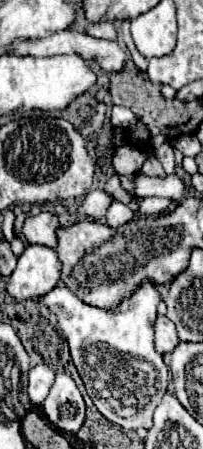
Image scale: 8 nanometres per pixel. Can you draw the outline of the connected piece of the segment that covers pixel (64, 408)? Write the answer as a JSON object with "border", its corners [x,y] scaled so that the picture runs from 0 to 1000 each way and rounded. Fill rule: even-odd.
{"border":[[[286,831],[207,902],[227,933],[335,964],[374,964],[414,938],[414,889],[345,835]]]}

